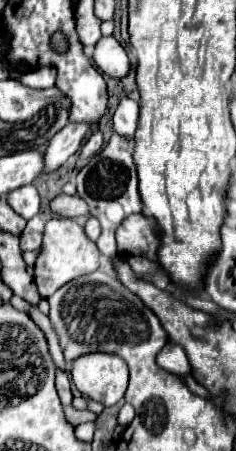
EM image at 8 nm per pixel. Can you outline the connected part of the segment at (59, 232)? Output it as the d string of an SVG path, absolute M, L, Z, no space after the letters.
M67 218L47 220L45 236L43 236L41 252L35 260L35 276L33 276L41 298L49 298L57 288L71 282L73 278L95 272L99 268L99 264L101 264L99 250L95 246L95 242L89 242L83 226L79 226L77 222L67 220Z

